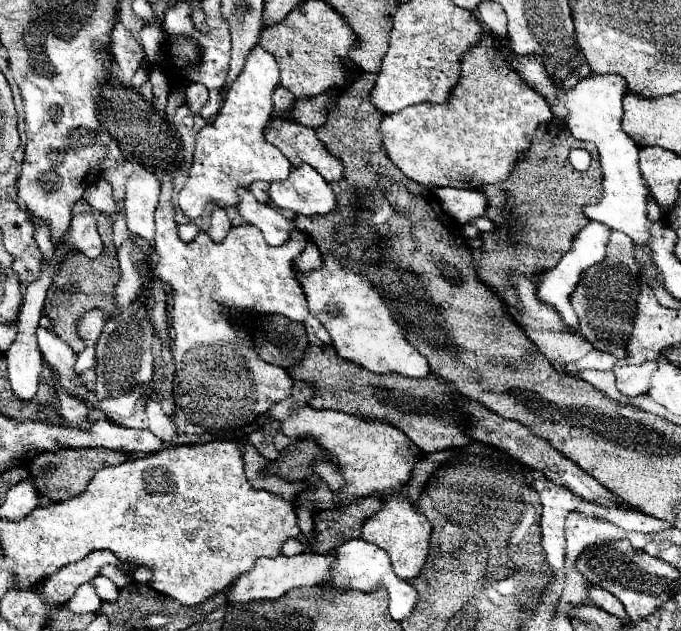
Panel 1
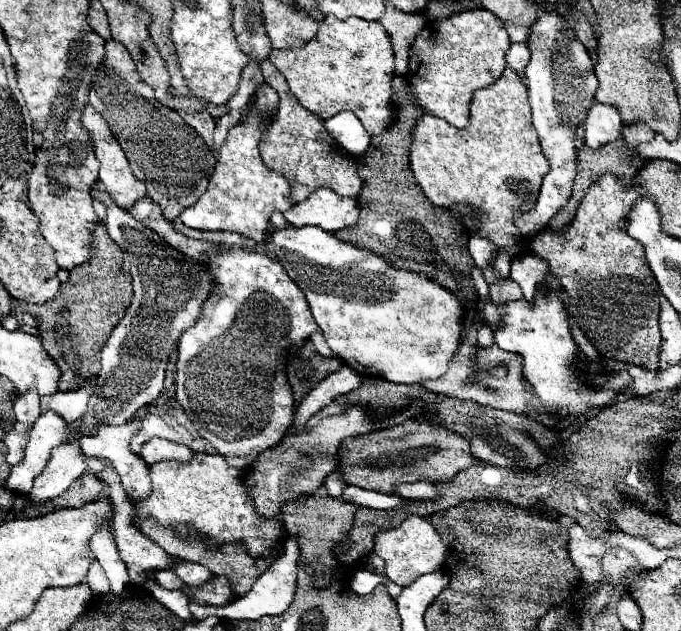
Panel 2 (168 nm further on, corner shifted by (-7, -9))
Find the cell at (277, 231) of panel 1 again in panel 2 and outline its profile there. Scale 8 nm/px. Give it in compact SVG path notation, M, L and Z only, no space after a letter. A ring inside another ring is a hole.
M287 227L273 231L271 243L275 245L275 253L287 275L303 289L313 319L323 331L333 355L345 365L361 375L377 375L391 383L405 385L423 383L445 375L455 351L465 337L465 327L473 323L469 309L463 307L463 303L451 291L423 273L395 269L385 261L385 257L369 251L367 247L339 241L333 233L327 233L319 227Z

